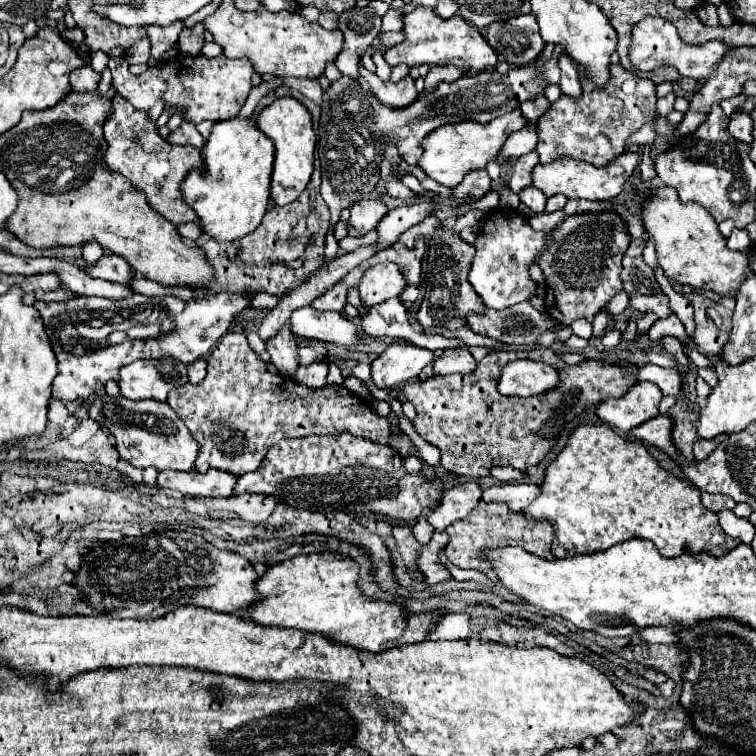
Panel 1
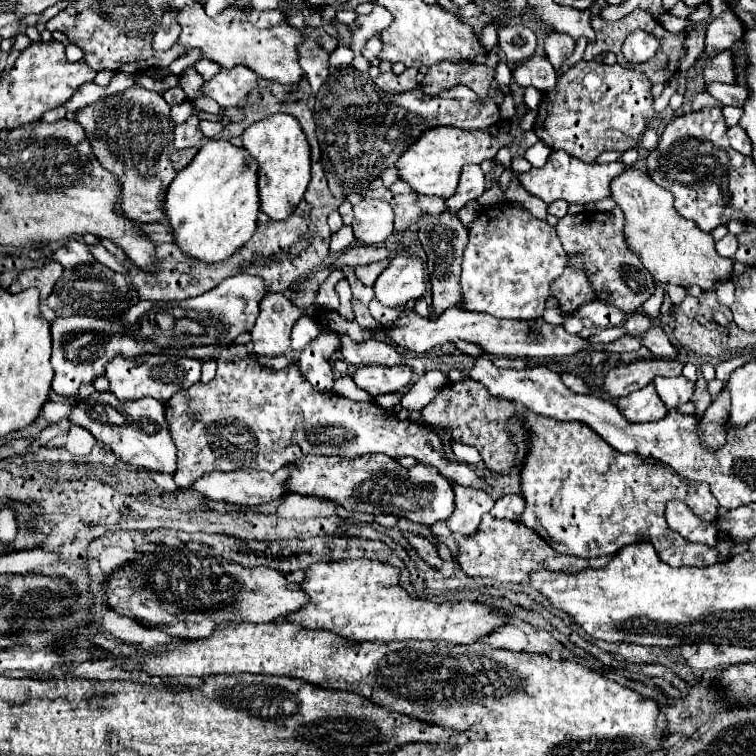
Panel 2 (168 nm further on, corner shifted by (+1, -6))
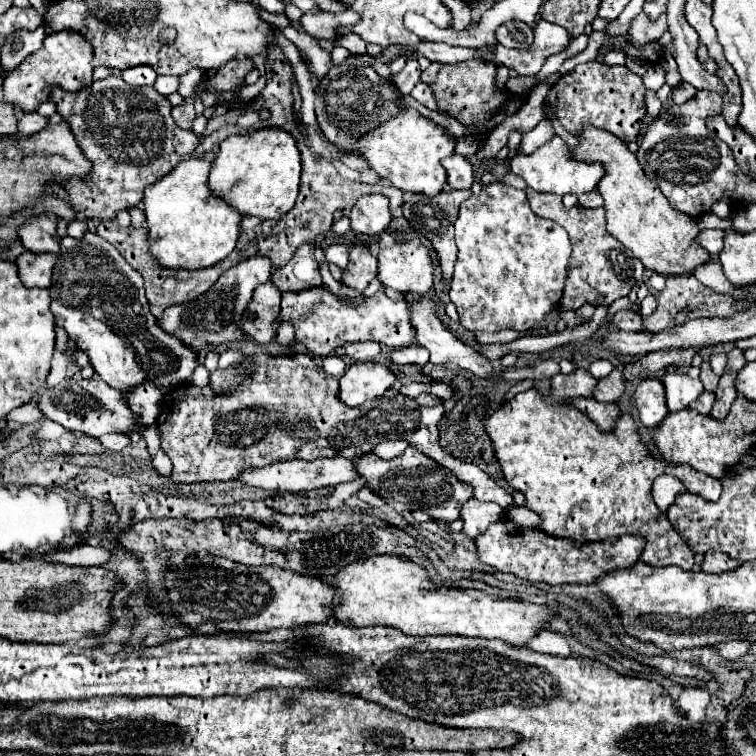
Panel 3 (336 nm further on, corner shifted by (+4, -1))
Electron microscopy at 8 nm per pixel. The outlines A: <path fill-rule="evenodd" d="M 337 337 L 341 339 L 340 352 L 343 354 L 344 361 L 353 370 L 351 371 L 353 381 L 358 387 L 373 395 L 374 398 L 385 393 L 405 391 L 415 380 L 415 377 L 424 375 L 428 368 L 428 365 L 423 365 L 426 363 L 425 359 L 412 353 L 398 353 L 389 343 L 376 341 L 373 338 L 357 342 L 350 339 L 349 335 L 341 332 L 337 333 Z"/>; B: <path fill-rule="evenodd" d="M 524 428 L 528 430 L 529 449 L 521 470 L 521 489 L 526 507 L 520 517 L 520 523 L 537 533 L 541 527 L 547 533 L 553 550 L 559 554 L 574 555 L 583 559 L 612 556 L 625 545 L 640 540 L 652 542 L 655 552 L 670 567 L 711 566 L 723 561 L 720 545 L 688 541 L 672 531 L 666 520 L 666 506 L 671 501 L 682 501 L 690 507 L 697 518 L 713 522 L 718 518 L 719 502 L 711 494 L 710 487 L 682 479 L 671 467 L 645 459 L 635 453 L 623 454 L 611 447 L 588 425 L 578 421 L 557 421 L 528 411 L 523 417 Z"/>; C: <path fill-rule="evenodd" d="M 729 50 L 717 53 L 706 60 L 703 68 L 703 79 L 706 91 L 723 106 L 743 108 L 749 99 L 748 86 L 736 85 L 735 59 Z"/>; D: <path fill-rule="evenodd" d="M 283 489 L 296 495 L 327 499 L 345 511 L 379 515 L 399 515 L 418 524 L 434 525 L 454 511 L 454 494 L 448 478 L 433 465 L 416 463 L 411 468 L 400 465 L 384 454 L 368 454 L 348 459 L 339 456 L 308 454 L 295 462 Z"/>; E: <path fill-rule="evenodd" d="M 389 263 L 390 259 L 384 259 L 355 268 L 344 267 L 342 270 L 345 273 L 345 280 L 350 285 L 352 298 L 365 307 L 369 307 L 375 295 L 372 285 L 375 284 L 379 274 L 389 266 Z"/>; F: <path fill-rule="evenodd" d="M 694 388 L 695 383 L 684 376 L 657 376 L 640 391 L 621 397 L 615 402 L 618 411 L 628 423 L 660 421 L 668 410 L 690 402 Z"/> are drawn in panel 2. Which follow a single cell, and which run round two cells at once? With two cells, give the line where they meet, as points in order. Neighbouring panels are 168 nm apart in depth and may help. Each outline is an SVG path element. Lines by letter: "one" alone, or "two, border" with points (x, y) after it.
A: two, border (352, 369), (370, 364), (391, 365), (393, 363), (406, 363), (412, 369), (415, 376)
B: one
C: two, border (734, 84), (725, 81), (712, 81), (706, 86)
D: one
E: two, border (354, 268), (354, 274), (365, 285), (371, 286)
F: two, border (653, 382), (657, 396), (668, 409)

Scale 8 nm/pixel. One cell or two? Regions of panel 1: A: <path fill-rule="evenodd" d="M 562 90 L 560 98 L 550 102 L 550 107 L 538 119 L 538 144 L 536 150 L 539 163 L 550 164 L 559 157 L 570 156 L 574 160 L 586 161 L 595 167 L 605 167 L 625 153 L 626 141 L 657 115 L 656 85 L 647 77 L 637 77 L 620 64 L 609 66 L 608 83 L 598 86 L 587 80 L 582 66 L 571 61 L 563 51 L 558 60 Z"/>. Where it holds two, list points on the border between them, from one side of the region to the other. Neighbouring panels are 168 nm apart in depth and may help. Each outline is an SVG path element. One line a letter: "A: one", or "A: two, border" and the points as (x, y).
A: two, border (577, 64), (576, 69), (581, 93), (577, 96), (562, 94)

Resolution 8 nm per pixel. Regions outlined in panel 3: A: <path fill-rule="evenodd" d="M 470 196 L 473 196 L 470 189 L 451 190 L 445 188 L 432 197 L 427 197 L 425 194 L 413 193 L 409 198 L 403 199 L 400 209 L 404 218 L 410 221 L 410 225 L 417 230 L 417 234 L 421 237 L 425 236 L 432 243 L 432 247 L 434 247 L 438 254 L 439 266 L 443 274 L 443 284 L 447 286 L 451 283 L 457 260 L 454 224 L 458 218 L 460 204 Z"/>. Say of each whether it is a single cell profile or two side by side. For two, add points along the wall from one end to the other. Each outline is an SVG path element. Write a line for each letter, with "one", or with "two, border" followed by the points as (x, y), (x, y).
A: one

